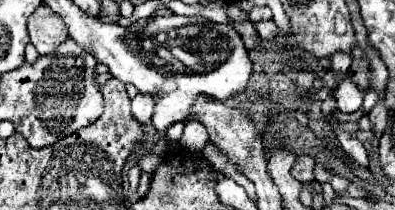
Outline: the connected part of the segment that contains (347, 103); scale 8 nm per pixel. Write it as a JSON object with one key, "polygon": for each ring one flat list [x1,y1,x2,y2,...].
{"polygon":[[342,80,336,86,334,96,336,96,336,102,338,102,338,110,344,112,344,114,352,114,352,112,356,112,362,106,364,92,354,82]]}

